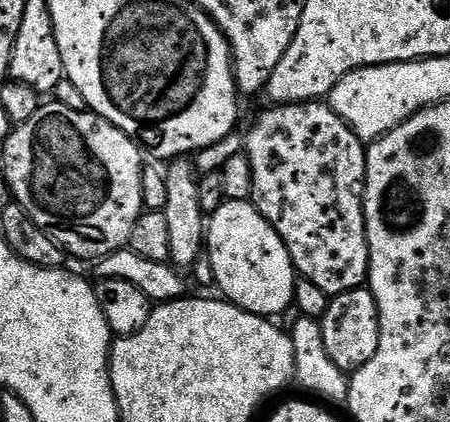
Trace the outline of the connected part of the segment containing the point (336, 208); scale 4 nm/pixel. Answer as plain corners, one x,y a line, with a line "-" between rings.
321,101
301,105
273,105
253,121
243,137
243,152
251,163
255,208
275,227
287,247
294,270
320,291
335,298
340,293
362,288
369,280
369,244
365,230
366,142
349,130
342,117

